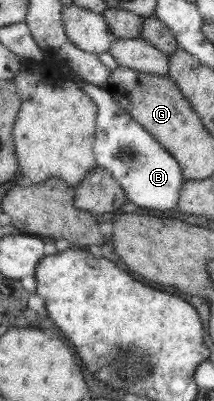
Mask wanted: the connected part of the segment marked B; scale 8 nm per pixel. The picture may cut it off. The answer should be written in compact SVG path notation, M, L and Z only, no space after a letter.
M79 79L78 88L88 96L97 107L94 128L95 139L92 153L96 164L104 168L112 179L122 188L126 201L148 209L172 209L178 202L180 188L184 182L178 162L154 141L138 123L115 101L103 87L95 86Z

